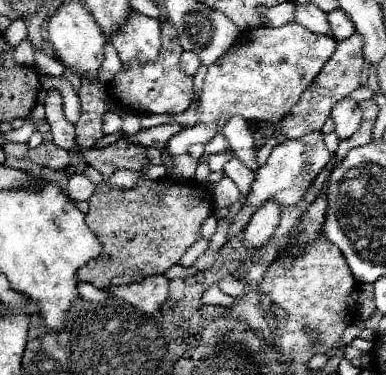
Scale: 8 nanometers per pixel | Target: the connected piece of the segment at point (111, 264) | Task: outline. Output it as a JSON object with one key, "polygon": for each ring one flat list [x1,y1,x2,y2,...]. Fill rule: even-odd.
{"polygon":[[57,89,47,91,45,111,55,145,81,153,85,163,103,175,102,182,89,200,89,211,85,217,87,225,99,235,99,241,103,243,103,255,87,263,79,271,79,279,105,289,111,285,131,285,151,275,163,275,171,265,177,265,187,247,191,247,201,237,201,225,207,219,207,207,211,209,209,189,201,183,197,185,197,181,187,183,171,177,145,179,143,169,147,167,147,149,125,139,119,139,101,149,79,149,75,143,73,125,63,115,63,97],[117,169,135,171,141,179,131,189,112,187,110,179]]}

